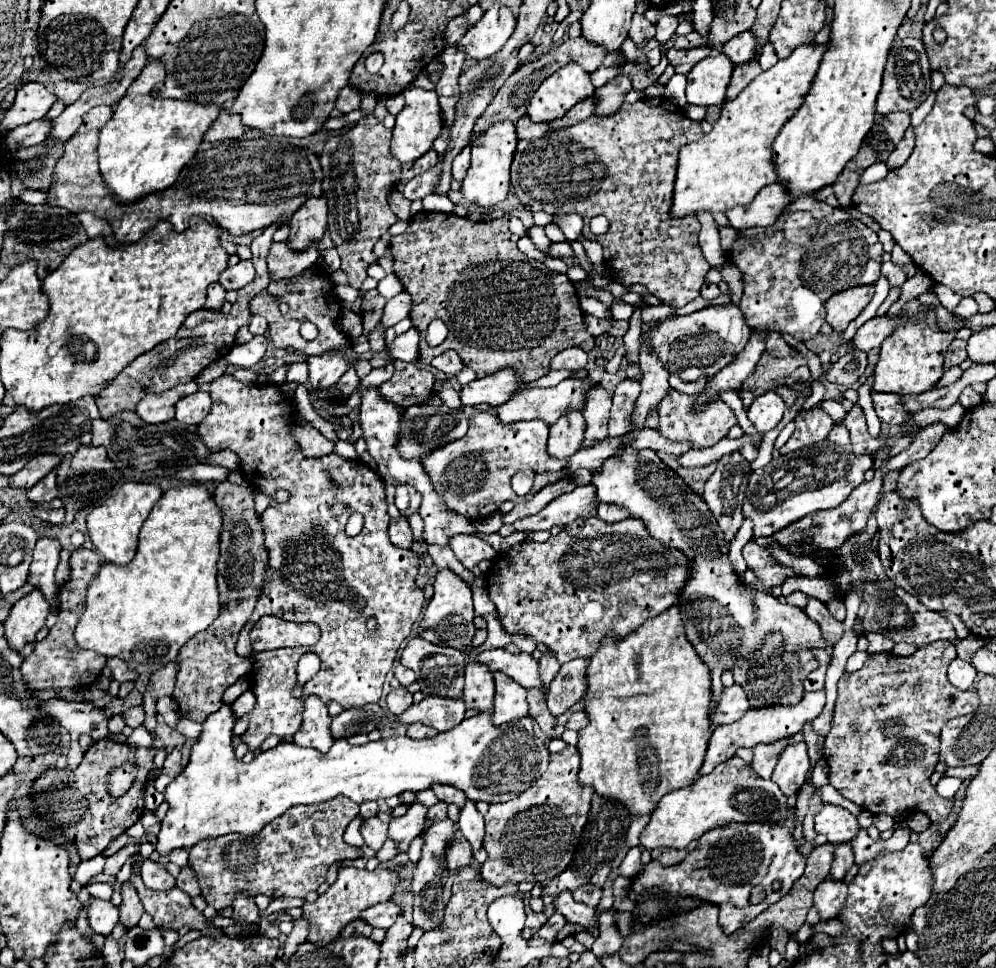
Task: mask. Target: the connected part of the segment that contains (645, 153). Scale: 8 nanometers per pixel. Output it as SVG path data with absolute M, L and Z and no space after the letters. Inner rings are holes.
M659 96L645 98L635 104L623 104L623 108L615 116L591 116L577 126L561 130L553 130L549 124L535 124L529 116L519 118L515 124L519 144L511 166L511 184L517 192L519 202L527 210L543 210L549 214L577 212L585 222L583 236L601 244L606 265L613 272L621 272L619 282L625 288L633 284L643 284L649 294L673 308L681 308L699 296L701 284L705 282L705 274L711 268L709 262L703 258L697 242L701 230L699 220L697 216L687 216L685 220L673 220L669 216L669 208L673 204L677 154L681 146L703 136L699 122L689 120L679 106ZM599 214L607 216L611 222L605 238L599 238L589 230L589 220Z

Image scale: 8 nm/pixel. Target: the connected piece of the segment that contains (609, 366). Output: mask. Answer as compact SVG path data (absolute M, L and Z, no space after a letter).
M621 345L615 355L609 360L605 365L605 371L608 373L616 373L620 367L620 364L625 356L626 348L624 345Z

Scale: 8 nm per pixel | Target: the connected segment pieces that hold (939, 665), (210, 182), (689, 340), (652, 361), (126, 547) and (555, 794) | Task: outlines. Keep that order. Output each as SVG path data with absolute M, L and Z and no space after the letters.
M947 640L919 648L913 656L873 654L861 670L845 672L839 680L839 696L829 736L825 738L825 760L829 766L829 784L847 800L855 802L871 814L887 814L891 818L923 812L933 824L947 818L953 798L941 798L931 784L931 774L939 764L939 734L947 720L971 714L977 708L977 690L957 690L947 680L947 666L957 656L955 646Z
M97 106L83 116L83 124L79 126L77 134L67 140L67 144L65 144L67 150L55 166L53 186L47 192L47 202L51 206L67 208L69 212L89 210L95 216L105 218L115 232L115 240L119 240L123 244L137 242L145 234L145 230L155 226L159 220L167 220L173 224L173 228L177 232L183 232L185 228L189 228L189 218L193 214L203 216L203 218L213 218L229 234L243 236L253 230L263 230L271 224L289 222L291 216L305 204L305 200L309 200L311 196L323 194L323 190L321 190L323 170L319 164L319 156L315 152L311 152L307 148L297 148L283 138L261 138L261 140L225 140L225 142L215 144L209 150L201 150L185 166L185 170L181 172L181 176L179 176L177 184L173 184L173 188L153 192L153 196L145 196L145 200L139 200L137 204L131 204L131 206L117 204L117 200L113 200L113 192L109 192L109 188L105 188L105 182L101 180L101 172L97 168L99 132L109 122L111 116L113 116L111 106Z
M735 304L707 306L687 316L667 318L659 328L649 334L647 344L653 346L653 354L663 362L663 366L679 374L685 382L693 382L703 374L715 376L721 368L735 360L735 356L749 342L751 328L745 324L745 316Z
M641 344L639 364L643 370L643 378L641 378L643 392L633 412L633 430L641 430L645 426L645 418L649 410L655 408L669 390L669 382L667 382L669 372L661 368L661 362L657 362L657 358L649 352L649 348L645 348L645 344Z
M127 482L105 504L91 510L91 514L87 516L89 538L95 544L97 552L101 552L105 562L113 562L117 566L123 566L123 564L129 564L133 560L135 550L137 550L139 528L143 526L143 522L149 516L149 510L153 508L153 504L159 498L161 498L161 488L159 486Z
M565 746L565 750L551 754L547 772L521 796L515 796L503 804L491 804L489 812L485 814L483 838L487 860L481 866L481 874L487 882L541 884L567 868L585 826L593 796L593 788L581 786L577 780L579 758L581 756L575 746Z

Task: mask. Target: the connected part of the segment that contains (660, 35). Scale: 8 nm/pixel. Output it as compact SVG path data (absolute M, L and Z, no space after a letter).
M661 16L661 20L655 24L657 26L657 40L661 44L665 44L667 40L671 40L671 36L675 34L677 26L679 26L679 18L677 16Z

